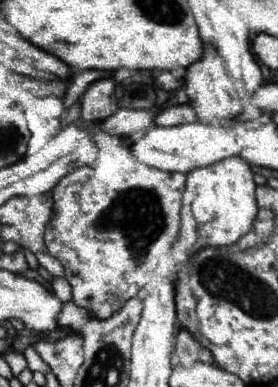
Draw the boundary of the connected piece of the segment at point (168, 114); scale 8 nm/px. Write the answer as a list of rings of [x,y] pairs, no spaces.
[[[169,107],[169,109],[163,109],[157,117],[155,117],[155,123],[157,125],[163,125],[163,127],[173,127],[173,125],[179,125],[179,123],[193,123],[197,119],[195,111],[191,111],[191,107]]]

